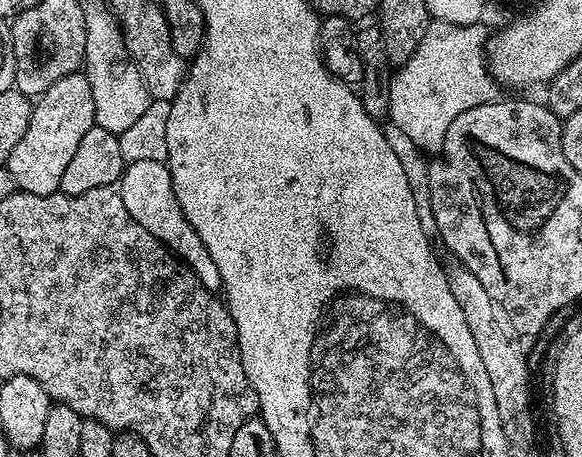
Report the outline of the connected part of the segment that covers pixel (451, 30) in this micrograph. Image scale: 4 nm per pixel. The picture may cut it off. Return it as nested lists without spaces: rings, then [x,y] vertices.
[[[433,20],[414,55],[392,74],[388,117],[410,144],[417,145],[427,155],[439,154],[450,123],[454,123],[462,111],[497,100],[498,83],[488,71],[486,56],[490,33],[483,27],[480,23],[454,26]]]

